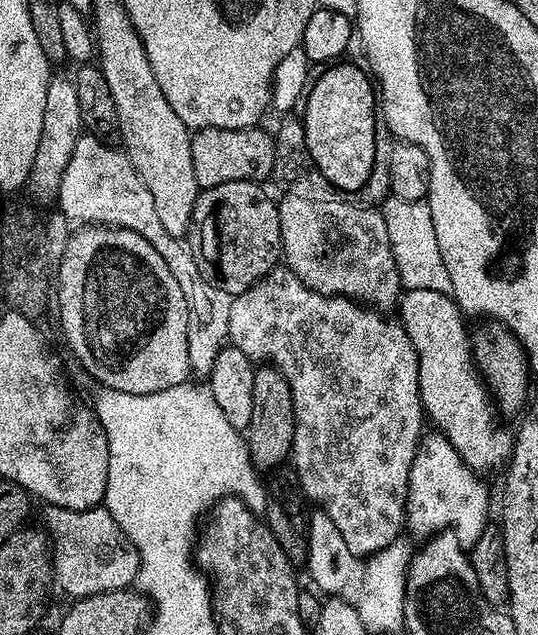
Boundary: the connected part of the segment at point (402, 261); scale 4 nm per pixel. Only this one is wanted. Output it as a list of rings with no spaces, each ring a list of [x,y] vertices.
[[[394,195],[382,205],[386,234],[390,234],[390,246],[394,250],[394,262],[398,266],[400,283],[405,289],[438,290],[451,293],[450,274],[446,274],[446,262],[442,262],[442,250],[438,250],[438,238],[434,235],[434,218],[430,218],[427,199],[407,200]]]

